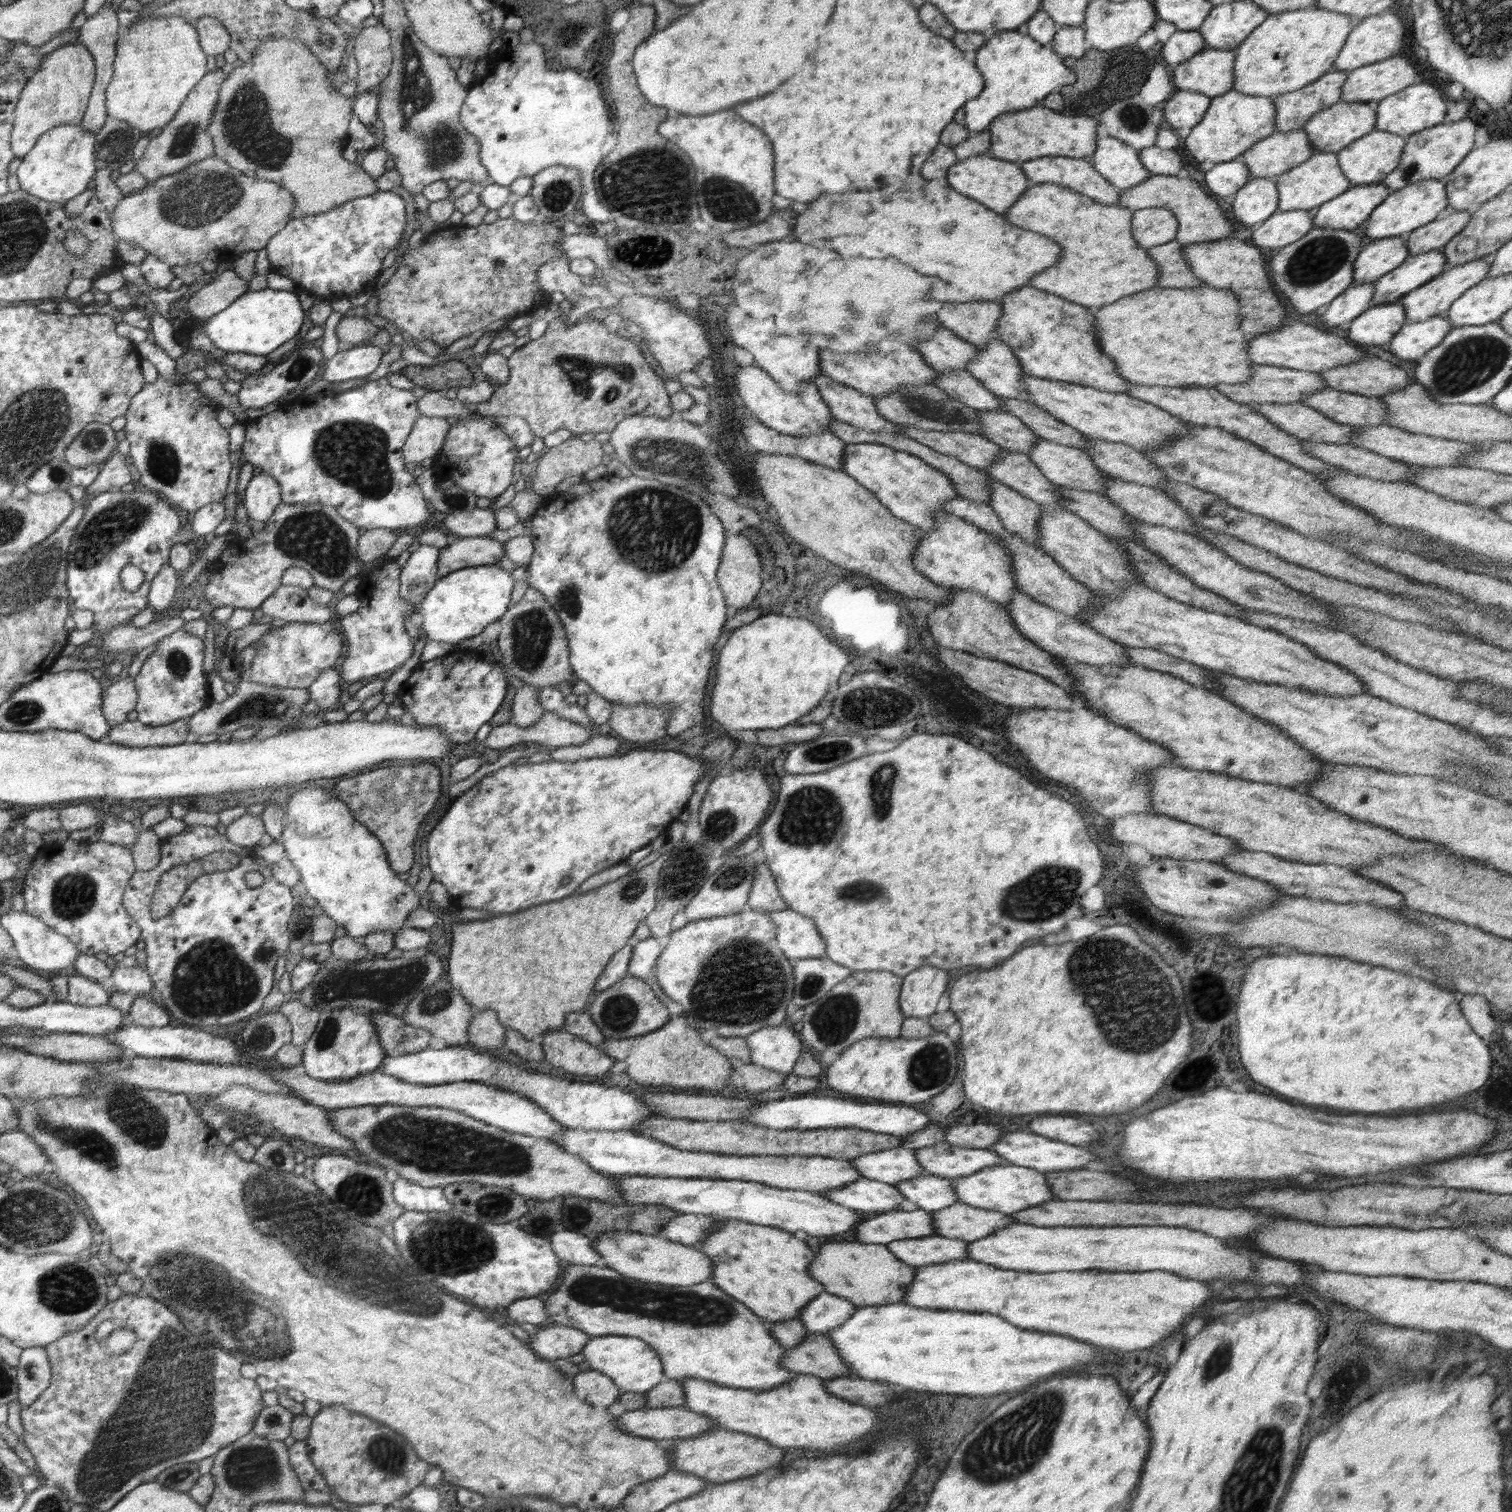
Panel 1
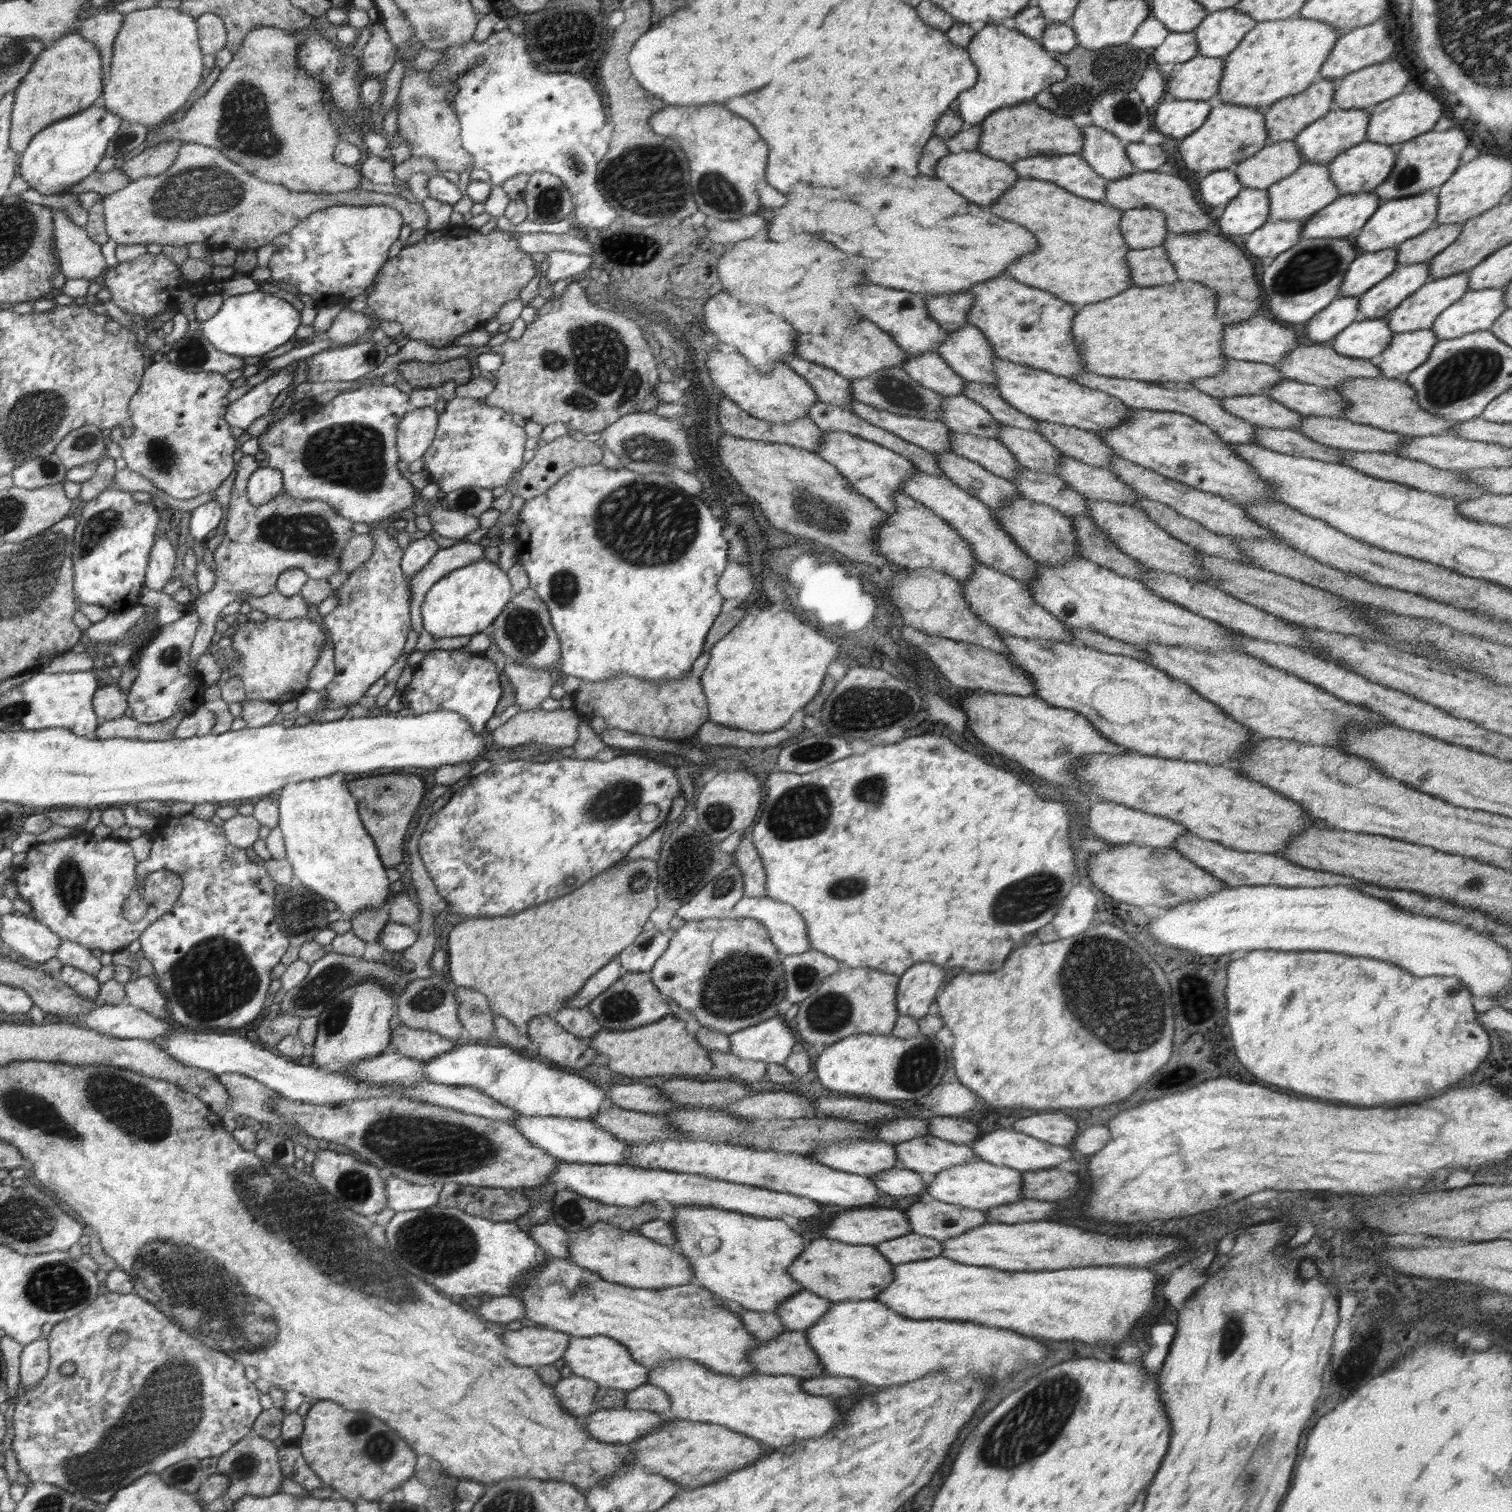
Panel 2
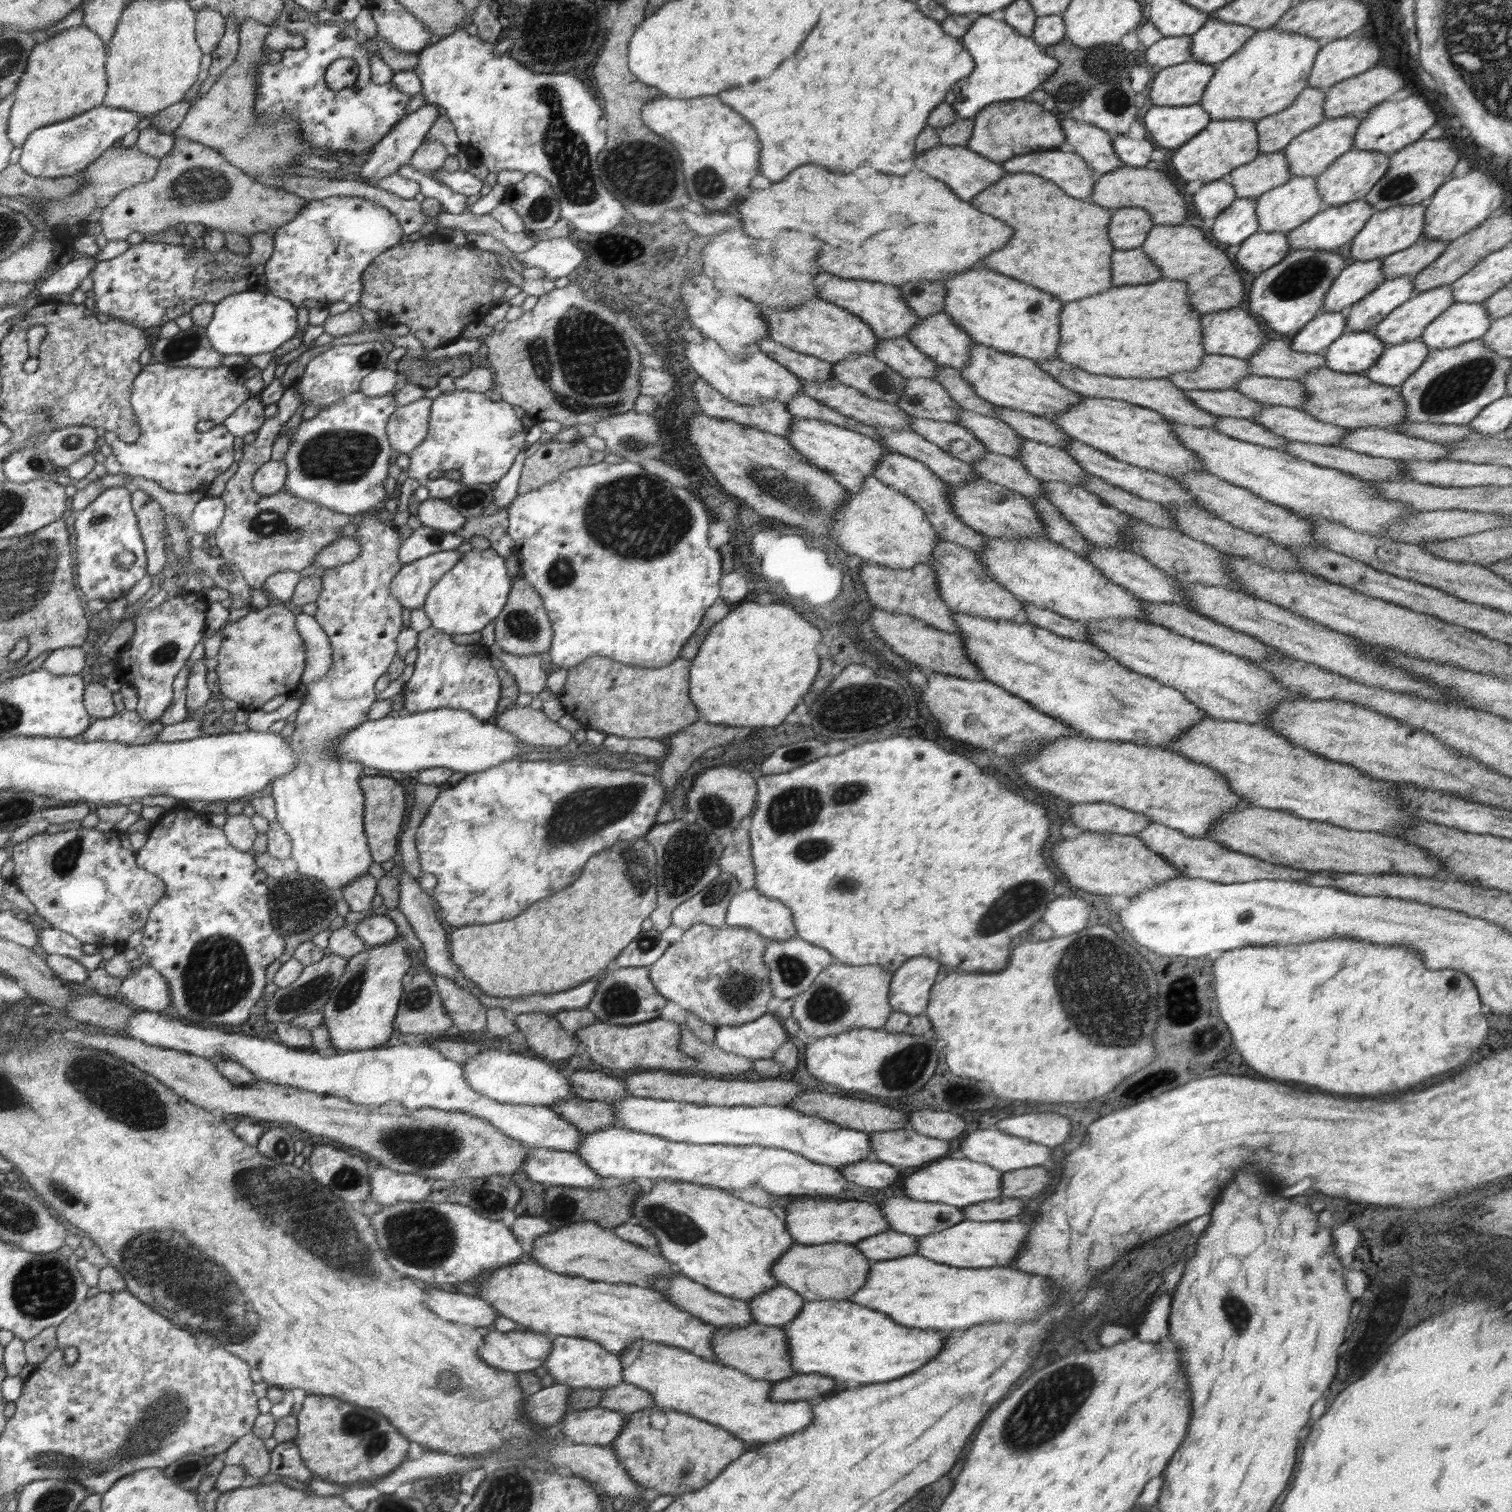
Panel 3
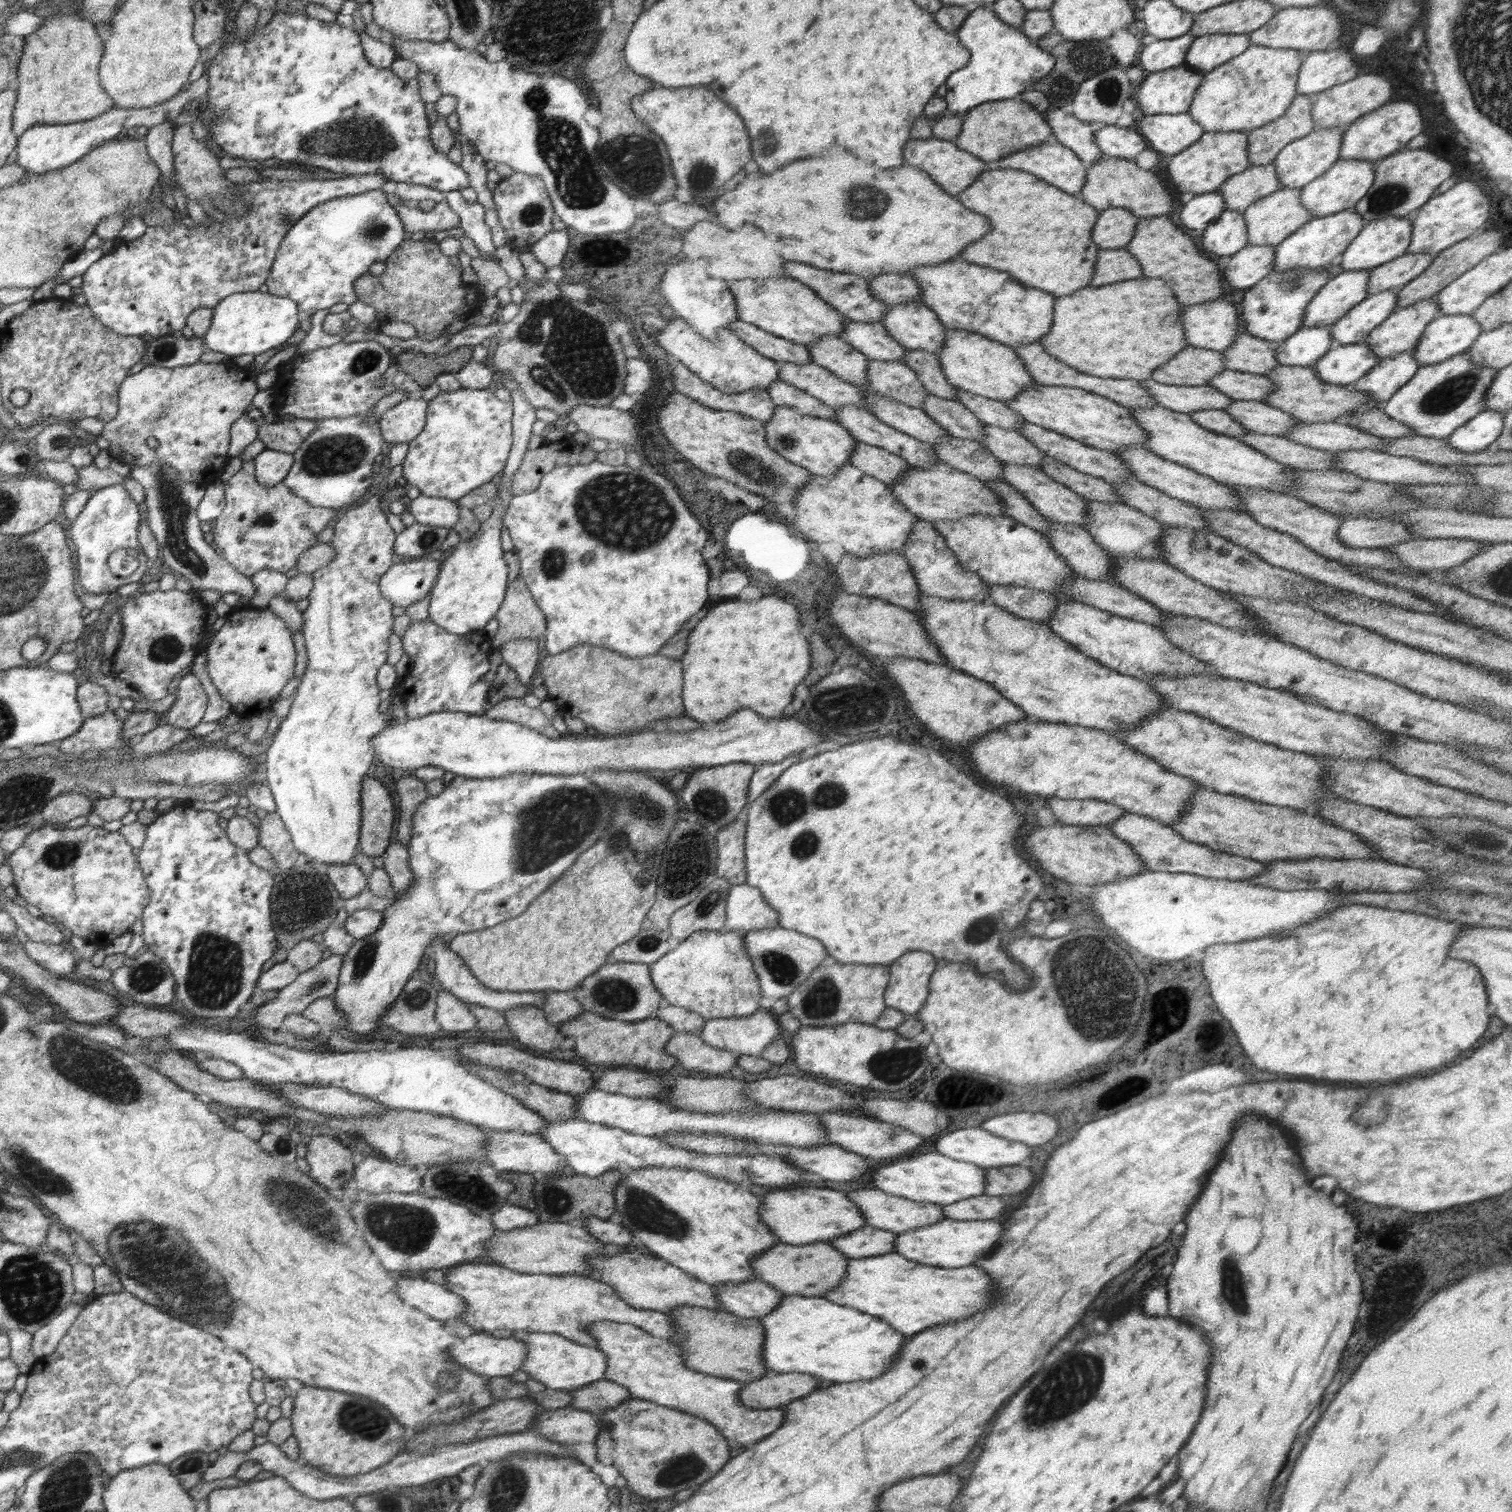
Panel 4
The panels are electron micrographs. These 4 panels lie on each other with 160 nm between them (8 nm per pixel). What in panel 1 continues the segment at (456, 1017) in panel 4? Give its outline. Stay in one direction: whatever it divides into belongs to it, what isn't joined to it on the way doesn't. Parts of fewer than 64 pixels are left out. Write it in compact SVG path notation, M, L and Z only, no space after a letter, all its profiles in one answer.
M488 1009L475 1016L469 1028L470 1043L477 1050L492 1053L503 1047L507 1029L498 1021L497 1015Z

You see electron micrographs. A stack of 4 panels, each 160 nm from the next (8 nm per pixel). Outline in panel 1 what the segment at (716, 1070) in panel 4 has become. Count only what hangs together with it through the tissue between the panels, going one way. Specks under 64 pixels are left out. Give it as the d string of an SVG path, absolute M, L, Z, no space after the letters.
M731 1059L731 1064L743 1076L744 1089L754 1090L772 1090L776 1084L784 1084L787 1082L787 1074L781 1073L771 1068L764 1068L763 1066L754 1063L740 1064L739 1059Z

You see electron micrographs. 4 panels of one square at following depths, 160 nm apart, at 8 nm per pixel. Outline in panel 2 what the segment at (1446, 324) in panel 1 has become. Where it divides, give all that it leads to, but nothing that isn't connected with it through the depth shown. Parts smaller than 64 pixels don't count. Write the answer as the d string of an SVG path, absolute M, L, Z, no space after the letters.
M1431 328L1400 332L1393 336L1382 353L1383 362L1379 369L1384 377L1394 379L1404 372L1412 372L1428 360L1432 347L1438 342L1436 332Z

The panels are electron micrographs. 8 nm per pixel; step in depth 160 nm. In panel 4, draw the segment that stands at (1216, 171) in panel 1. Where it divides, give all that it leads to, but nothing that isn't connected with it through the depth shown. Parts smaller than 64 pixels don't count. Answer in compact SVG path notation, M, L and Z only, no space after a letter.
M1220 192L1195 195L1180 212L1180 222L1188 230L1204 230L1212 224L1224 211L1226 203Z

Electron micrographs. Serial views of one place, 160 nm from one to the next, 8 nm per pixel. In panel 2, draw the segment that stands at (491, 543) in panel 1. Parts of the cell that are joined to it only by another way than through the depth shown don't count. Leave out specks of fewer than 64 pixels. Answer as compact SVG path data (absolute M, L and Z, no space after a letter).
M457 543L450 548L441 549L422 572L418 572L410 581L411 592L415 593L412 600L412 628L420 634L423 628L421 616L422 603L428 589L444 579L450 572L474 564L485 559L485 548L478 543Z

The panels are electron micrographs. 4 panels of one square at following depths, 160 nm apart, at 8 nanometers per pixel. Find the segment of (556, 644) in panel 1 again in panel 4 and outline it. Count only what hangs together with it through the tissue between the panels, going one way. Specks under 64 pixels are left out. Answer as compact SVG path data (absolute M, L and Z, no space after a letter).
M516 579L495 616L499 626L492 644L499 647L510 639L538 639L547 632L547 616L540 609L526 582Z

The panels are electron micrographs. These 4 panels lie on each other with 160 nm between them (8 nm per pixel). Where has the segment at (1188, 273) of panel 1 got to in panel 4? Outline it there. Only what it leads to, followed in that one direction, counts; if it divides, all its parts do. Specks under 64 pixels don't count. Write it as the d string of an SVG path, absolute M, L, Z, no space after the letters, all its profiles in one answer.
M1100 249L1095 262L1090 287L1138 279L1143 276L1138 261L1124 249Z

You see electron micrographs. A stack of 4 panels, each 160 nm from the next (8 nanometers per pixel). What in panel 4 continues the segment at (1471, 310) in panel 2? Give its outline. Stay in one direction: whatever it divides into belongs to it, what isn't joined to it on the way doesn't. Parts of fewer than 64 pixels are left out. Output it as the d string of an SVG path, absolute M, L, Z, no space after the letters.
M1439 314L1426 325L1413 356L1420 367L1438 364L1469 350L1480 334L1482 328L1470 314Z

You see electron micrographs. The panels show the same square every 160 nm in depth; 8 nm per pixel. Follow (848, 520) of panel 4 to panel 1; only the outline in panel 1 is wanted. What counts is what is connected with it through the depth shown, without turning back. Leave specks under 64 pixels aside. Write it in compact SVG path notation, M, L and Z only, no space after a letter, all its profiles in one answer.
M950 513L938 515L934 524L935 527L932 532L926 532L924 540L918 544L916 554L912 556L914 569L946 589L954 587L961 591L974 591L986 598L988 602L996 603L1000 607L1010 604L1013 594L1020 590L1019 584L1013 579L1014 575L1012 575L1012 557L1010 557L1008 549L1004 549L1000 539L994 537L992 533L984 532L983 528L978 528L975 524L968 523L966 520Z

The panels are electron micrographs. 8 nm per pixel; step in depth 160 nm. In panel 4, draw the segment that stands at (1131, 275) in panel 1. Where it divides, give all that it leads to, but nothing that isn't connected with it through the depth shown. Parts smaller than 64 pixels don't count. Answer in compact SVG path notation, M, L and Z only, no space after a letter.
M988 170L958 200L984 216L992 224L992 232L980 242L968 244L960 256L966 262L1009 272L1022 283L1055 296L1088 286L1092 278L1096 252L1100 250L1091 239L1099 210L1028 172Z

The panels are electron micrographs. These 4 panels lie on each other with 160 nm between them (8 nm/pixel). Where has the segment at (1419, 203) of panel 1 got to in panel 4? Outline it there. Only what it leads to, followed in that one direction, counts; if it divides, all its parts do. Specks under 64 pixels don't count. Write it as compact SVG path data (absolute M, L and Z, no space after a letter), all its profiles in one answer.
M1412 215L1411 216L1401 216L1400 218L1396 216L1387 216L1382 220L1374 220L1363 225L1362 230L1358 233L1358 236L1352 240L1348 245L1348 248L1342 253L1342 266L1344 271L1352 270L1364 270L1364 269L1373 269L1377 266L1380 266L1384 262L1390 262L1398 256L1402 256L1407 252L1408 245L1411 241L1411 234L1413 231L1412 228Z

